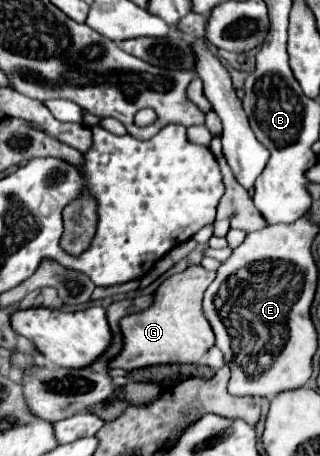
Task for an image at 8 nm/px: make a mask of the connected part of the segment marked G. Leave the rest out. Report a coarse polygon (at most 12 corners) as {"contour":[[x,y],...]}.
{"contour":[[215,271],[165,279],[121,319],[111,367],[201,363],[215,345],[201,309]]}

